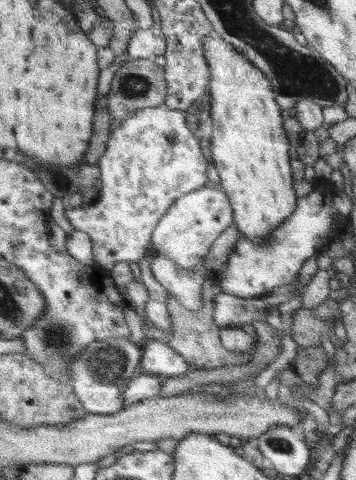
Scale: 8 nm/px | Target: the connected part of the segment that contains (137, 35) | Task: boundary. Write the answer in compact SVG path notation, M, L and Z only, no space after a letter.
M156 21L150 29L137 28L126 49L127 59L155 58L166 50L166 39L161 31L161 23Z

